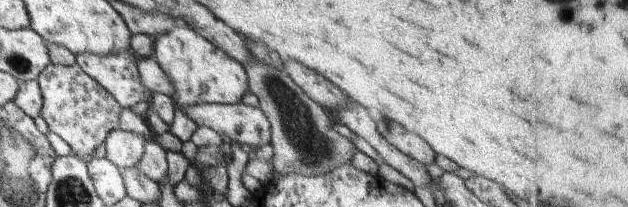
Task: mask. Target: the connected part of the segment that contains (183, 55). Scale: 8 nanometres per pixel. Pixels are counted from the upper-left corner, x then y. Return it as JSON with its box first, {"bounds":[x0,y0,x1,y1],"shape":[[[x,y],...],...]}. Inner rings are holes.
{"bounds":[152,28,249,110],"shape":[[[185,28],[185,32],[179,34],[167,32],[152,39],[154,59],[165,72],[165,76],[171,80],[175,88],[175,94],[171,98],[181,110],[185,110],[187,106],[207,103],[241,103],[241,98],[249,90],[248,75],[244,66],[228,57],[226,52],[189,28]]]}

